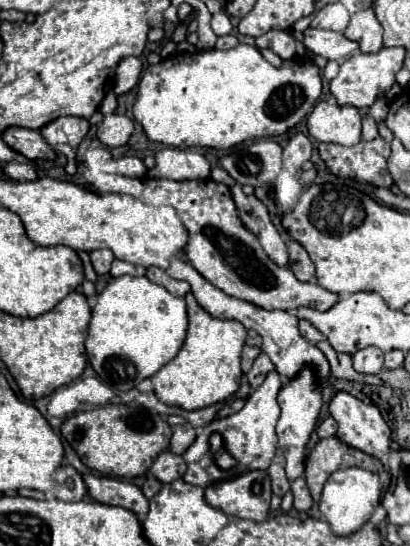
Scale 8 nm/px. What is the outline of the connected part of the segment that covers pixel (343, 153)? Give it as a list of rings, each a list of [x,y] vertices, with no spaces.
[[[363,117],[363,131],[361,131],[361,141],[353,147],[343,147],[337,143],[319,143],[317,147],[319,157],[323,159],[323,163],[327,165],[327,169],[343,179],[355,179],[359,183],[369,183],[373,187],[385,187],[391,189],[393,187],[393,179],[387,171],[387,159],[391,155],[391,145],[387,141],[383,141],[383,137],[377,131],[377,121],[373,117]]]

